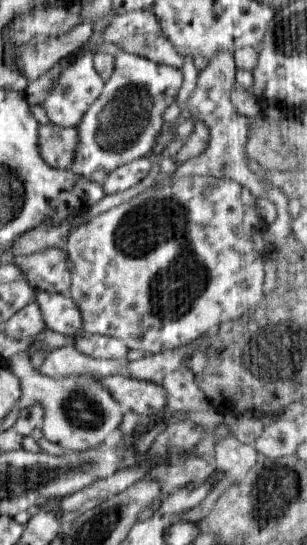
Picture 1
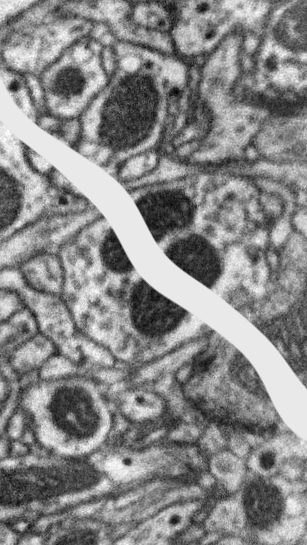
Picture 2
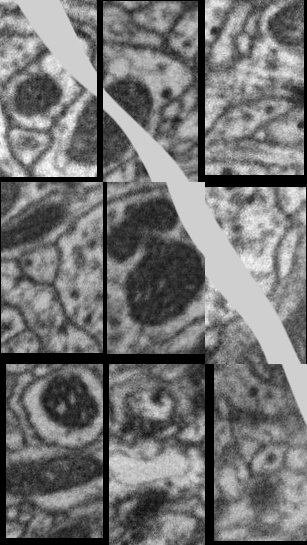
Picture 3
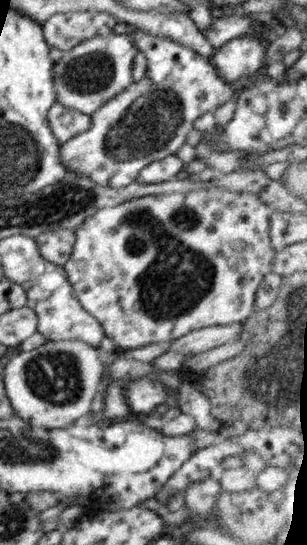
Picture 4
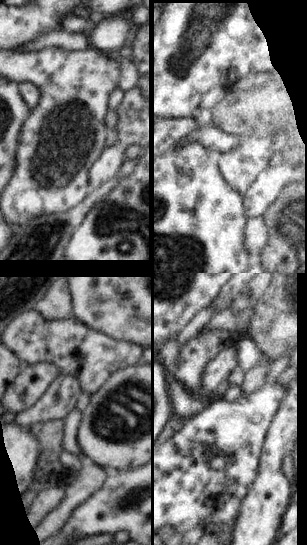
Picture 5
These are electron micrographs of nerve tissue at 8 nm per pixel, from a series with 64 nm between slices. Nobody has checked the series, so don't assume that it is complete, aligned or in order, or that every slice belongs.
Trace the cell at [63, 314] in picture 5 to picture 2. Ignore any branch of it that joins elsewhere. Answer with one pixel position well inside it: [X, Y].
[46, 274]

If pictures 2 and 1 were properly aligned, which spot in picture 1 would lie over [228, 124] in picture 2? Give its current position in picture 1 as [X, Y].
[223, 130]

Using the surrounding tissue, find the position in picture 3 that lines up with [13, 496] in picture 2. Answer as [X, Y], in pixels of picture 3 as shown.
[13, 489]

